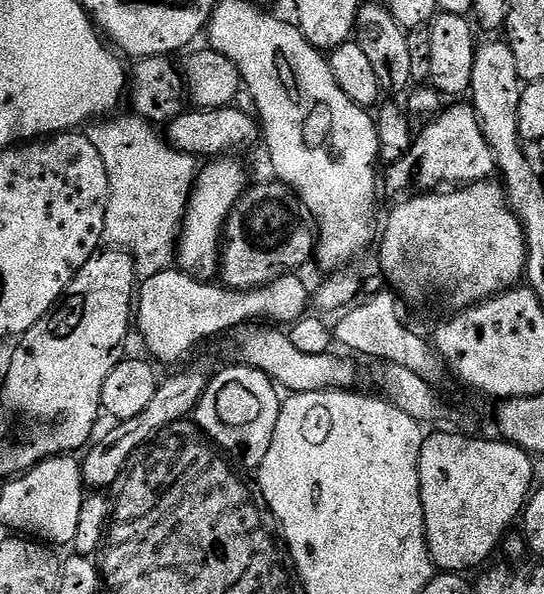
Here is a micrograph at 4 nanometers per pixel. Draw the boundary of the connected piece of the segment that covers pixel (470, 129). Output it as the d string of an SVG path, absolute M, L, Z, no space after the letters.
M457 102L451 108L446 107L439 112L413 139L413 146L400 159L397 165L388 169L387 188L399 194L421 194L436 191L442 186L464 186L479 184L494 175L495 165L493 153L485 145L481 127L477 121L477 113L468 103Z

